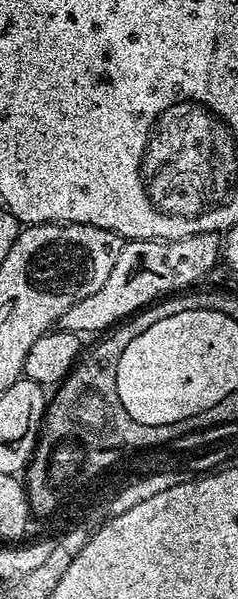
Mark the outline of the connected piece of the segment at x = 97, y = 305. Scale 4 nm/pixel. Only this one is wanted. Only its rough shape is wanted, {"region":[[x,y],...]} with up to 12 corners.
{"region":[[218,234],[127,241],[57,325],[101,335],[197,287]]}

